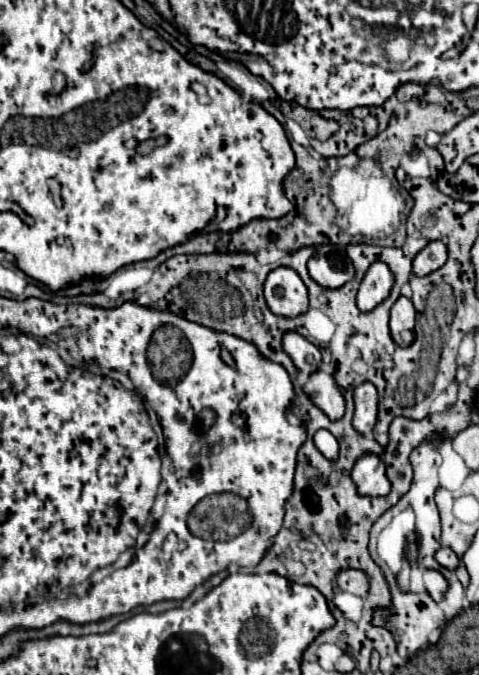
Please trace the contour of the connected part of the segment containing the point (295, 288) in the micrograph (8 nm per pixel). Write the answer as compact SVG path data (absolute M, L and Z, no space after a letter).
M274 268L264 282L264 296L274 314L298 316L308 310L308 290L296 270Z

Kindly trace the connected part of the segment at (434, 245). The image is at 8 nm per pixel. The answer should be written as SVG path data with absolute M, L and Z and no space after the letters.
M434 240L430 244L426 244L418 256L414 258L414 274L416 276L426 276L438 268L442 268L448 260L448 250L446 250L446 244L440 242L440 240Z

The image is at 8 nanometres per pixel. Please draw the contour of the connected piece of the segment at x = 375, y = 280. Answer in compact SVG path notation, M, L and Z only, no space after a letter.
M374 262L358 288L358 308L362 312L370 312L372 308L376 308L390 294L392 284L394 276L388 266L384 262Z

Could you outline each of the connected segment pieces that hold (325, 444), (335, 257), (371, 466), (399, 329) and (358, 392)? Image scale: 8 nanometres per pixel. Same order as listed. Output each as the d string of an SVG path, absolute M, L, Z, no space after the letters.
M318 430L314 434L314 444L322 452L324 458L330 458L330 462L336 462L338 460L340 446L338 446L338 440L328 430Z
M316 252L308 260L308 272L320 286L340 288L342 284L352 280L354 266L346 256L338 252L330 252L330 256L324 252Z
M364 454L356 460L352 480L358 486L358 492L364 496L386 496L392 486L386 476L386 464L376 454Z
M400 296L390 310L390 332L396 344L408 346L414 340L414 304L410 298Z
M362 382L360 386L356 386L354 390L354 404L356 404L356 412L354 412L354 428L360 434L372 434L372 428L376 424L378 418L378 390L372 382Z

